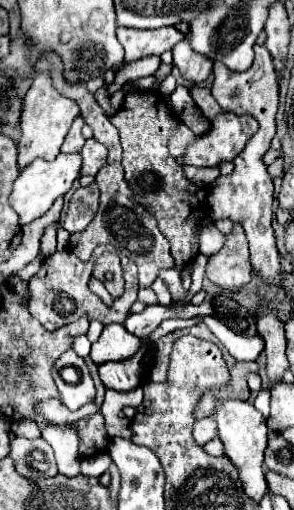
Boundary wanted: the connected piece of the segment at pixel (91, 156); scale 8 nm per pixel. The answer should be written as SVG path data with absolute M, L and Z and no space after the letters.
M89 138L89 140L85 140L85 144L83 144L81 156L83 156L81 174L91 174L91 176L95 176L95 174L105 166L107 148L105 148L103 144L95 142L93 138Z

